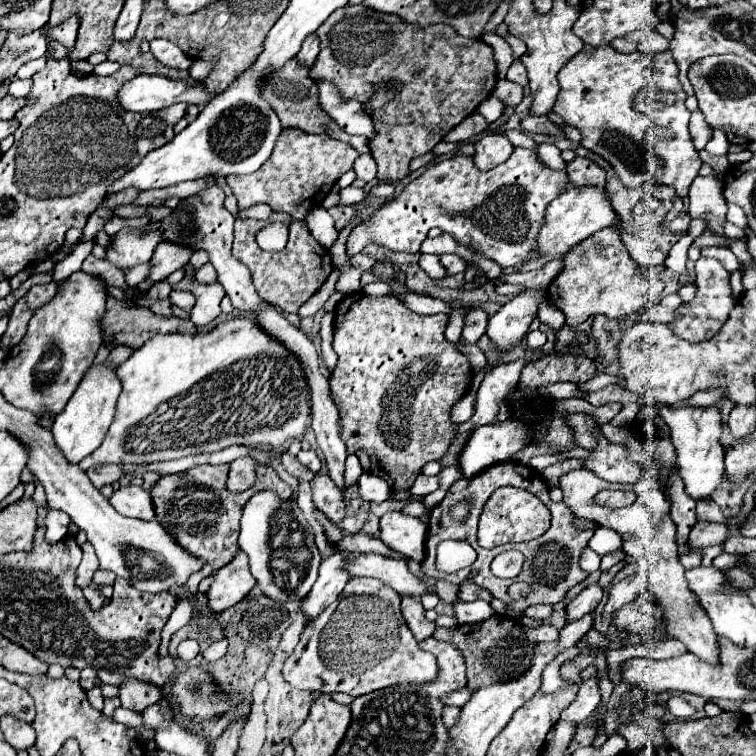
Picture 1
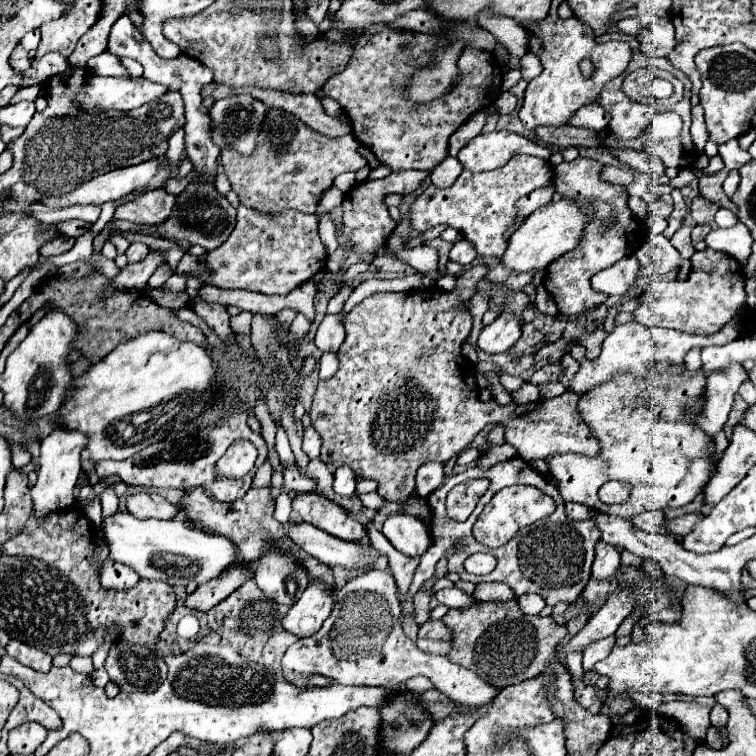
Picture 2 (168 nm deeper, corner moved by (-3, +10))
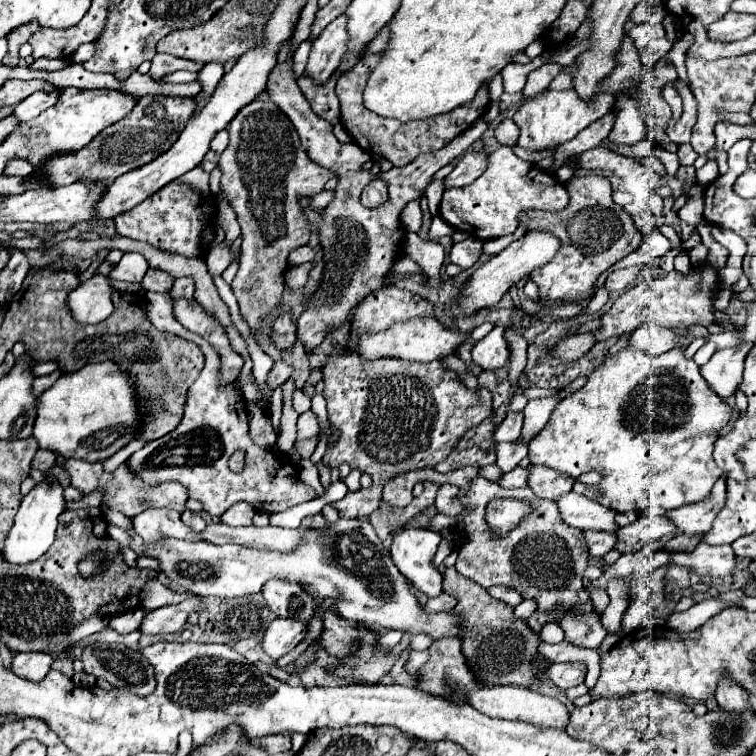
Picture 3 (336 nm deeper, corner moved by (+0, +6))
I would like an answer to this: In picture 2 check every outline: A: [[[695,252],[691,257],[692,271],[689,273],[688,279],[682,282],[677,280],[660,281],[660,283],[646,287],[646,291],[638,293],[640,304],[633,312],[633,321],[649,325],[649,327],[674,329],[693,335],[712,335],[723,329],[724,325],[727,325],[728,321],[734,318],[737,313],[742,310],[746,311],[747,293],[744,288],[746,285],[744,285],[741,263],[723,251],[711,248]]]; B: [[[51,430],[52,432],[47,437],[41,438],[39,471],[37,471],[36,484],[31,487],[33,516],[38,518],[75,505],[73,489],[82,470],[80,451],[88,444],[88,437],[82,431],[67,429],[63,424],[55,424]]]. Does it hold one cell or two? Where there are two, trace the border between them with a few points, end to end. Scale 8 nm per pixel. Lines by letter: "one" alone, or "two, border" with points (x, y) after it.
A: one
B: one

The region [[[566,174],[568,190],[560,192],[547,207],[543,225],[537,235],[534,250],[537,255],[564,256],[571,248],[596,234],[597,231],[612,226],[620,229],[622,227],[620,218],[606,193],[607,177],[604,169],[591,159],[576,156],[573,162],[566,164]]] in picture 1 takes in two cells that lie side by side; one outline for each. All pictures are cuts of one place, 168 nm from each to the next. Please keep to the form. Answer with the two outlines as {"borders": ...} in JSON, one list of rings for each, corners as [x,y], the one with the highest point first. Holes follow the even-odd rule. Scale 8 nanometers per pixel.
{"borders":[[[[576,156],[573,162],[566,164],[566,174],[568,184],[572,186],[602,188],[607,186],[606,171],[586,157]]],[[[568,185],[568,190],[560,192],[559,196],[548,205],[543,225],[537,235],[534,252],[540,256],[564,256],[571,248],[596,234],[597,231],[612,226],[621,229],[619,219],[613,205],[609,202],[606,188]]]]}

